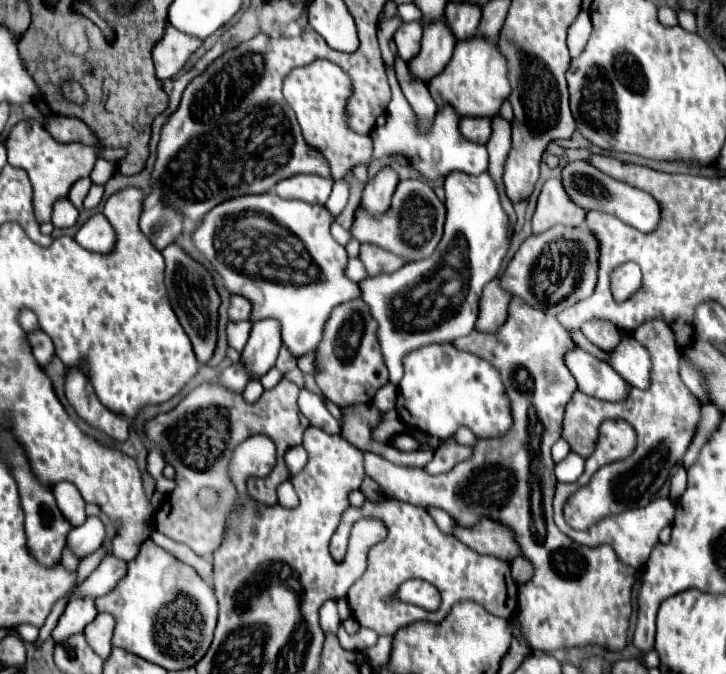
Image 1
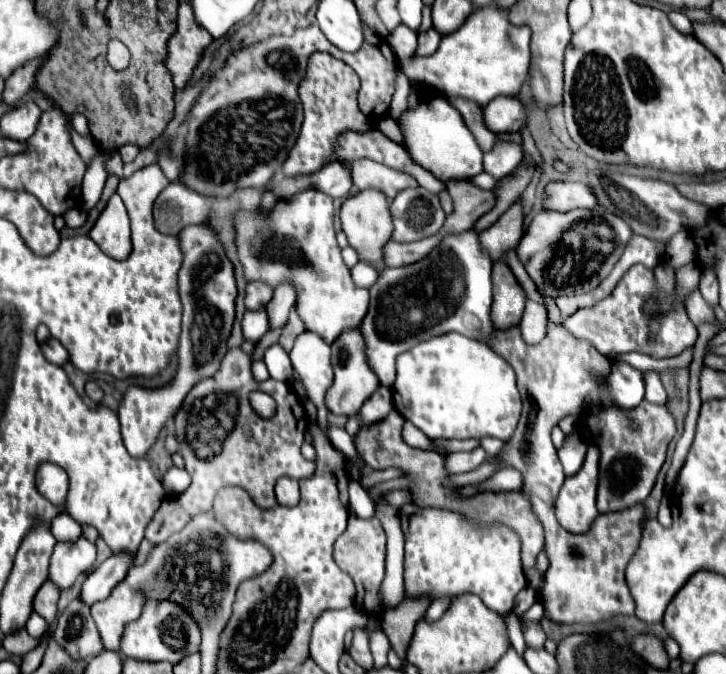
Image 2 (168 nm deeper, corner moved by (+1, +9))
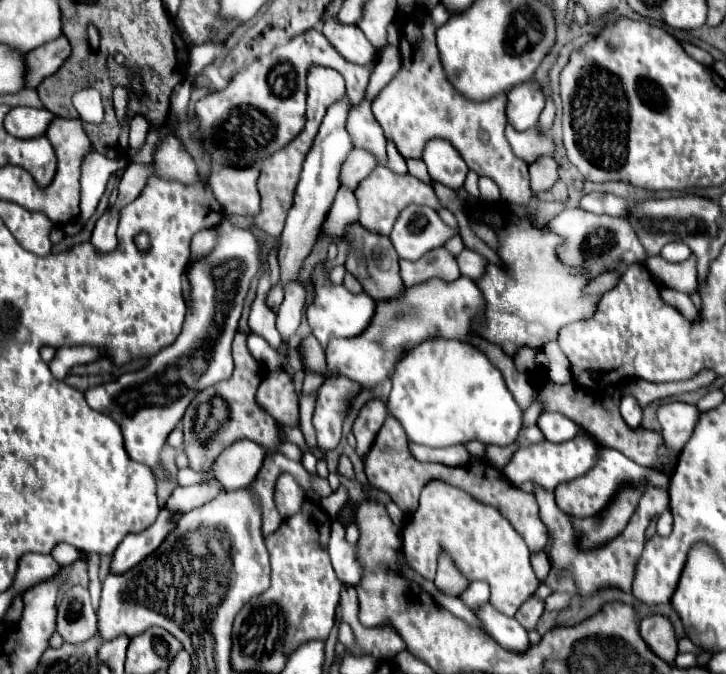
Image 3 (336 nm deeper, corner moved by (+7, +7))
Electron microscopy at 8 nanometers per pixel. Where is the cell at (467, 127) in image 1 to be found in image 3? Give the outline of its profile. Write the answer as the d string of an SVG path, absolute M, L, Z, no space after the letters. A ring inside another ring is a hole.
M520 83L506 93L506 123L516 131L536 127L544 109L544 93L536 83Z

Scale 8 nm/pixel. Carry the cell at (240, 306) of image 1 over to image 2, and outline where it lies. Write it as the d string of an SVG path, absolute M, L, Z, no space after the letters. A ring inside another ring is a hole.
M252 281L248 283L246 287L246 309L252 309L252 311L258 311L258 309L264 309L266 303L270 301L274 289L270 289L270 285L262 283L262 281Z

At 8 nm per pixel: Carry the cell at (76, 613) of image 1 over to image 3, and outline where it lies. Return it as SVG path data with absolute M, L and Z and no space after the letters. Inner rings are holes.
M162 509L156 523L152 523L152 527L148 527L148 531L124 537L124 541L116 547L116 551L112 555L110 573L120 575L120 573L130 571L132 567L136 567L142 559L146 559L152 551L156 551L156 547L164 541L164 535L168 535L168 531L172 531L172 529L174 529L172 513Z

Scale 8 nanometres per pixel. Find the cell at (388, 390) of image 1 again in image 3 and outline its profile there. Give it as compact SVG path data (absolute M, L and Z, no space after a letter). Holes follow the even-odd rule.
M370 399L358 413L356 421L354 421L354 435L358 441L358 455L364 457L368 453L368 447L372 445L372 439L376 437L376 433L380 431L382 423L386 419L386 405L380 399Z

